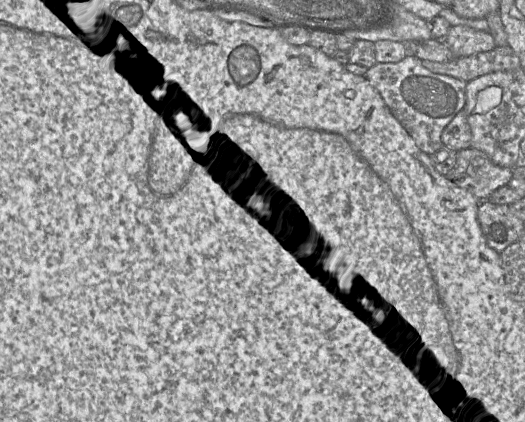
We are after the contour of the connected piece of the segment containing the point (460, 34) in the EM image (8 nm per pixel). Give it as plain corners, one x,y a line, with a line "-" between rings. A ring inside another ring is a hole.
464,25
451,26
445,43
455,58
487,52
496,47
495,40
489,32
478,31

